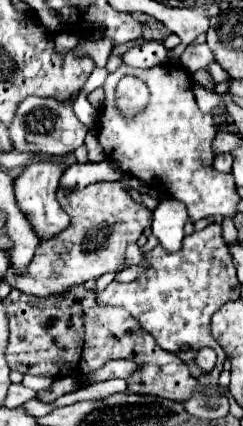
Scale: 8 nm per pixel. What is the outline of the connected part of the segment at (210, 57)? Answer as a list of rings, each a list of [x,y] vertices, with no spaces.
[[[206,43],[202,45],[188,45],[184,55],[182,55],[182,67],[194,75],[198,67],[208,67],[210,63],[214,63],[214,53],[210,51],[210,47]]]

